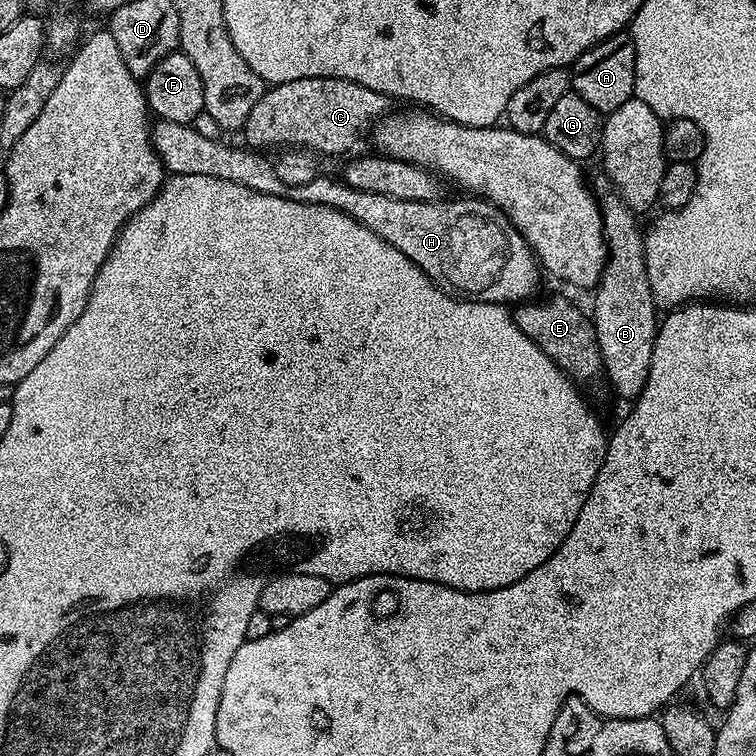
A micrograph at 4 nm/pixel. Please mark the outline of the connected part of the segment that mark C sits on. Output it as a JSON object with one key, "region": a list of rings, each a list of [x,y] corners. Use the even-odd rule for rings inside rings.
{"region":[[[315,76],[314,78],[298,78],[294,82],[273,84],[264,91],[262,98],[258,98],[254,110],[250,110],[250,118],[246,118],[242,129],[245,140],[243,143],[252,150],[268,150],[266,148],[284,150],[291,146],[293,149],[309,149],[325,157],[326,155],[336,156],[339,152],[351,153],[353,151],[351,148],[359,142],[360,135],[364,131],[365,135],[376,121],[389,111],[388,104],[390,104],[389,97],[383,96],[380,92],[338,78]]]}

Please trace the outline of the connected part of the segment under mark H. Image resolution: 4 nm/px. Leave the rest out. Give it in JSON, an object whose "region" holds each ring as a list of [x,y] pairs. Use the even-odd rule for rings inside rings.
{"region":[[[326,174],[316,175],[305,185],[292,186],[292,192],[288,192],[286,198],[290,198],[290,202],[322,204],[327,208],[337,208],[338,211],[353,216],[358,223],[374,230],[378,238],[402,250],[402,254],[406,254],[406,258],[410,258],[414,266],[418,266],[434,283],[457,297],[480,300],[483,304],[516,306],[521,302],[531,301],[537,295],[536,287],[540,284],[542,269],[532,254],[531,246],[522,238],[520,231],[509,222],[507,216],[483,198],[464,198],[468,200],[437,198],[422,202],[402,202],[398,198],[386,198],[386,194],[354,190],[343,182],[332,184],[331,178]]]}

